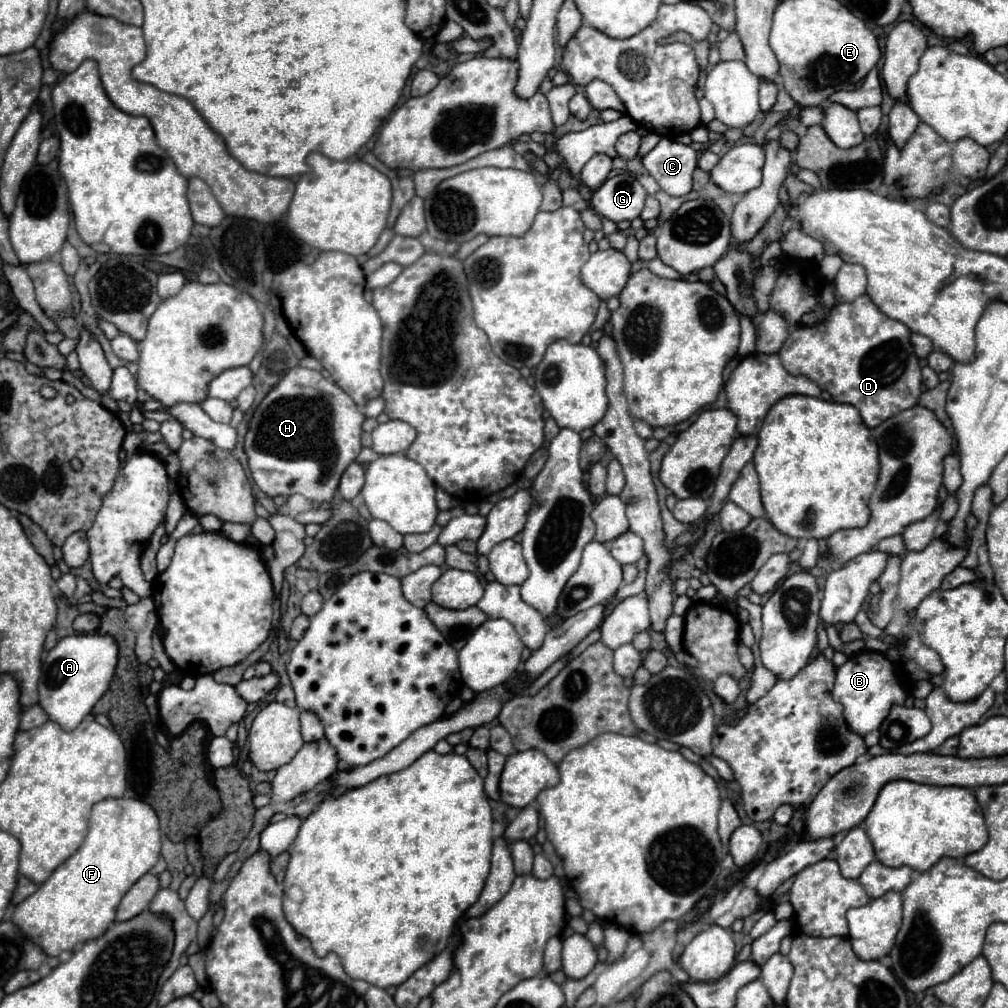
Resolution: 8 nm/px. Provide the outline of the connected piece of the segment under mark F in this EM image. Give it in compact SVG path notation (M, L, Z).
M105 799L93 805L89 833L75 855L23 903L15 905L11 921L49 957L71 953L77 943L101 937L115 921L123 895L159 859L161 831L155 811L139 799Z

